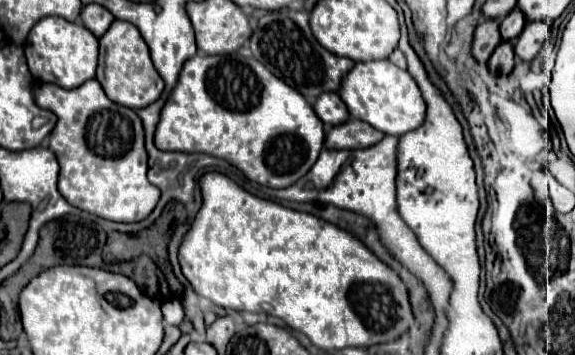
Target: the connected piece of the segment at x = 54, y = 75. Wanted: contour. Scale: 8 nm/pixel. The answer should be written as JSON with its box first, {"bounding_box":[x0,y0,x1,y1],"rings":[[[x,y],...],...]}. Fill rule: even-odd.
{"bounding_box":[23,16,97,90],"rings":[[[45,16],[31,28],[23,48],[29,72],[41,82],[55,82],[57,86],[69,90],[95,78],[97,38],[81,22],[67,22],[59,16]]]}

